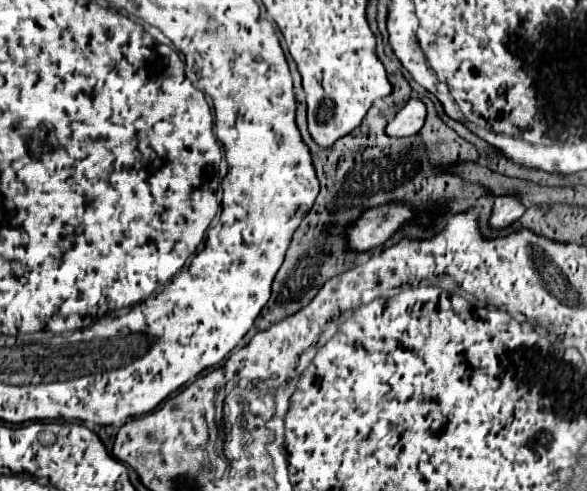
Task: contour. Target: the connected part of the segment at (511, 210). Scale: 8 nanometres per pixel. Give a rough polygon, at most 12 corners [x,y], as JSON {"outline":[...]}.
{"outline":[[517,196],[495,198],[489,228],[503,230],[517,222],[525,204]]}

